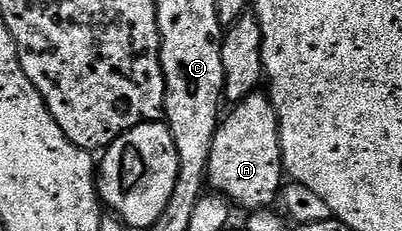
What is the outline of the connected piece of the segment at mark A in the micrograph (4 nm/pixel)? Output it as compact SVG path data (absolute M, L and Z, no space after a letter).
M256 92L247 98L234 103L231 111L226 111L225 117L220 121L213 136L213 144L207 160L207 179L216 195L227 199L228 203L236 207L244 206L247 212L266 210L277 198L280 190L285 185L285 171L283 157L281 156L281 140L279 139L279 117L271 99L266 93Z

